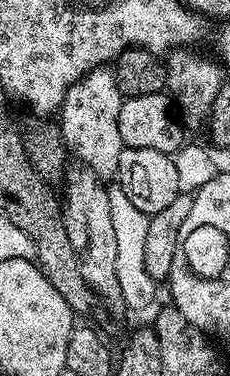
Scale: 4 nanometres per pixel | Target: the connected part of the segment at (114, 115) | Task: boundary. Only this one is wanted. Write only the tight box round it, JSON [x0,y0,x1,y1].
[58,69,124,180]

